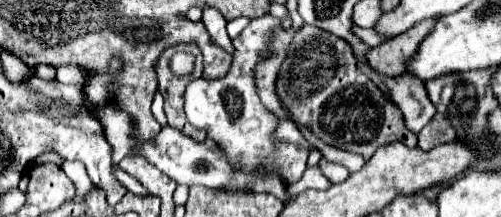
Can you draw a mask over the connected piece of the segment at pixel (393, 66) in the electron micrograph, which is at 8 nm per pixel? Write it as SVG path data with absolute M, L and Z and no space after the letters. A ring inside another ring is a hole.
M438 17L436 19L424 19L424 23L418 23L416 27L408 29L406 33L396 35L392 39L388 39L386 43L370 49L370 53L366 55L366 63L374 71L378 71L386 77L402 75L406 71L408 61L416 55L416 49L426 39L428 31L432 31L436 21L438 21Z

